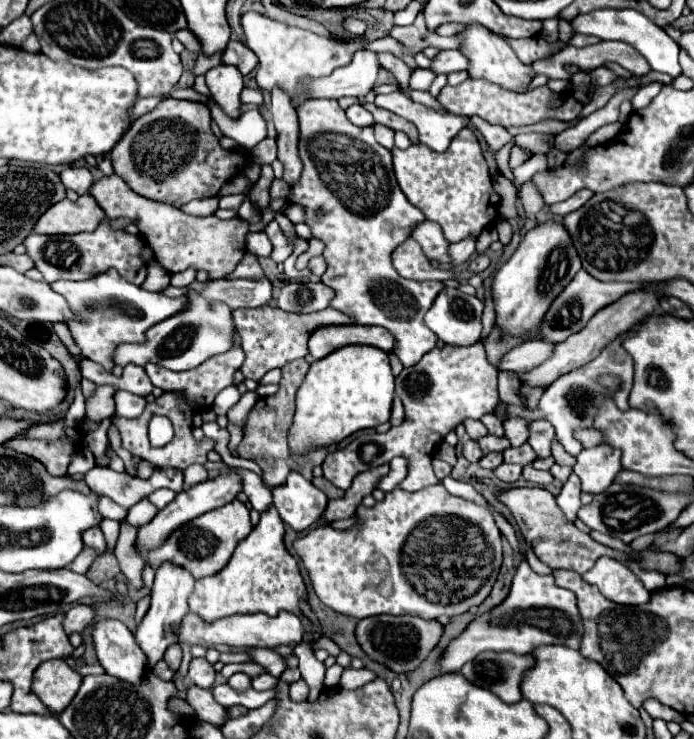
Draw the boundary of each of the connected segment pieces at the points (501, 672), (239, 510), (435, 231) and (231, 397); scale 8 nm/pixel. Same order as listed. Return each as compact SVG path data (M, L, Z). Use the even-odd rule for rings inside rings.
M483 652L461 668L461 674L475 686L487 688L503 702L521 700L521 674L533 664L533 656L515 656L513 652Z
M237 498L221 508L215 508L211 512L201 514L199 518L183 524L181 528L177 528L171 538L167 538L167 542L157 548L157 552L151 552L147 556L147 562L157 568L163 560L175 562L187 570L193 572L195 578L203 578L203 576L211 576L215 572L219 572L219 568L223 568L223 564L227 564L227 560L231 558L235 544L243 538L247 538L247 534L251 532L251 518L249 518L249 508L239 502Z
M423 220L411 230L411 238L421 244L425 256L431 262L435 260L435 262L441 262L441 264L449 264L449 256L447 256L449 242L443 238L443 232L439 230L439 224Z
M227 386L219 396L215 396L215 400L213 400L213 410L215 410L215 414L227 414L227 410L233 406L233 404L237 404L237 400L241 398L241 394L239 394L239 390L235 388L235 386Z

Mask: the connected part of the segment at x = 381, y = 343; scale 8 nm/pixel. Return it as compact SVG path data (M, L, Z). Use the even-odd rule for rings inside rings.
M347 324L347 326L319 326L309 336L309 354L319 360L333 352L335 348L347 346L347 344L367 344L377 346L385 352L391 352L391 334L385 328L379 326L359 326L359 324Z

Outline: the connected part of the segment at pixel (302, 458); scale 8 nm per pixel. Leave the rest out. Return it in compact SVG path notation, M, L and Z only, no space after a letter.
M299 358L299 360L291 360L289 364L285 364L283 368L283 378L281 378L281 384L279 384L279 390L277 394L273 396L267 396L267 398L259 398L255 408L251 410L251 416L247 420L247 426L245 426L245 436L241 440L241 444L237 446L237 452L241 458L249 458L253 462L257 462L263 470L263 482L271 488L283 484L283 480L287 478L287 474L291 470L297 470L307 478L311 480L311 470L313 466L321 464L329 452L327 446L321 446L321 448L315 448L307 454L291 454L291 448L289 448L289 442L287 442L287 432L289 428L293 426L293 416L295 416L295 394L309 370L309 364Z

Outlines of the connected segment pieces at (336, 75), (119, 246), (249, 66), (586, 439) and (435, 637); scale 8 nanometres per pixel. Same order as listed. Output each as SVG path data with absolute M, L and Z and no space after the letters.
M359 50L355 52L353 60L337 68L331 76L311 80L307 88L311 88L313 98L341 98L341 96L357 96L365 98L367 92L375 88L377 74L381 70L381 62L377 52L371 50Z
M105 218L97 230L93 232L79 232L79 234L55 234L55 236L41 236L29 234L23 242L25 254L35 262L35 268L43 274L47 282L55 280L87 280L91 274L99 274L107 268L115 268L127 282L141 284L147 276L147 268L139 258L139 250L143 240L133 236L125 230L109 228L109 218Z
M231 40L223 52L223 62L235 64L241 70L241 74L249 74L257 66L257 56L245 44Z
M595 429L576 430L575 438L581 442L583 448L591 448L603 441L602 433Z
M391 614L363 618L357 622L355 628L355 638L363 648L363 652L371 660L387 666L397 674L415 670L435 648L441 634L443 634L443 626L437 620L425 620L419 616L391 616Z

